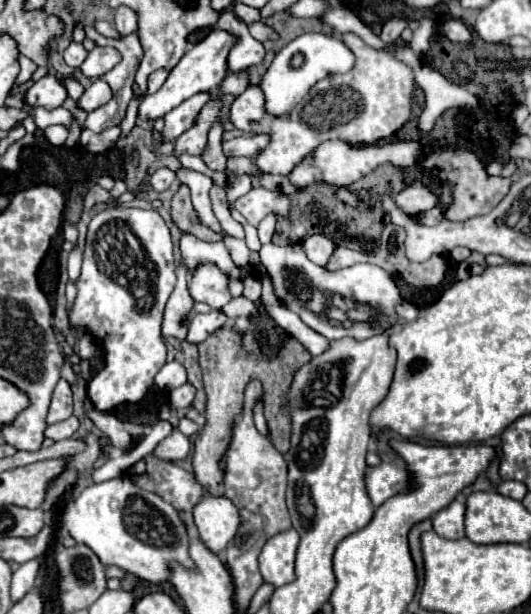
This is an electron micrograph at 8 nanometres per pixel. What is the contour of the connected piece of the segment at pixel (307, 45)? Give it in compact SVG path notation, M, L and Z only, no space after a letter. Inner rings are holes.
M303 33L301 37L293 39L289 45L285 45L273 59L271 67L267 69L267 73L261 79L261 89L265 93L265 101L267 101L267 111L273 115L285 115L289 113L303 97L305 93L309 93L309 89L333 75L333 73L347 73L351 67L355 65L355 57L349 51L349 47L341 41L341 37L333 35L333 33ZM297 53L303 53L303 63L301 67L293 67L293 57Z

